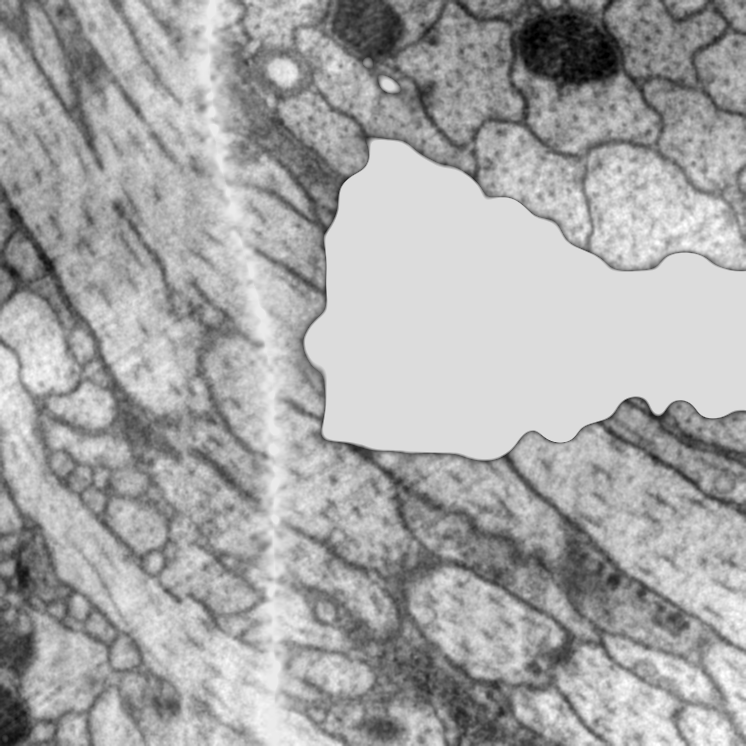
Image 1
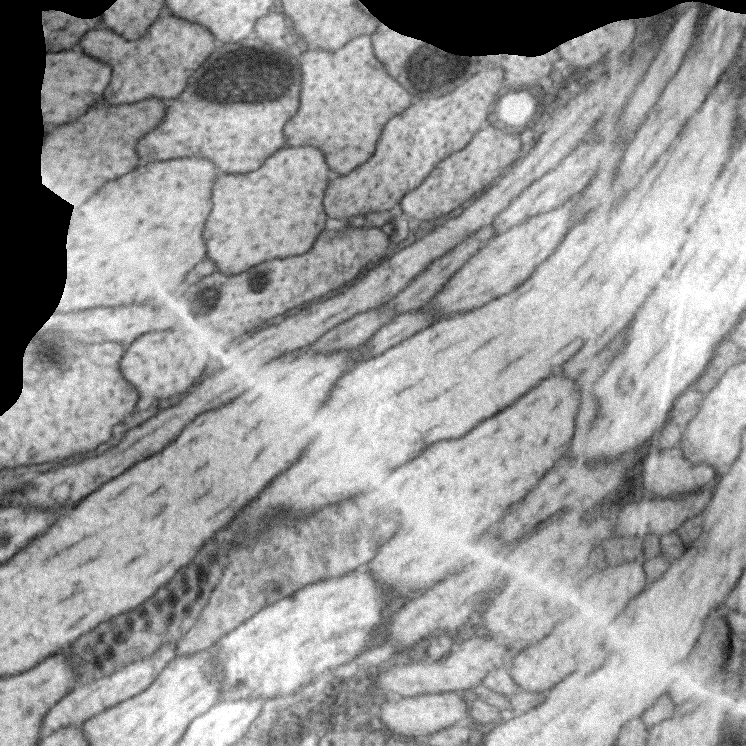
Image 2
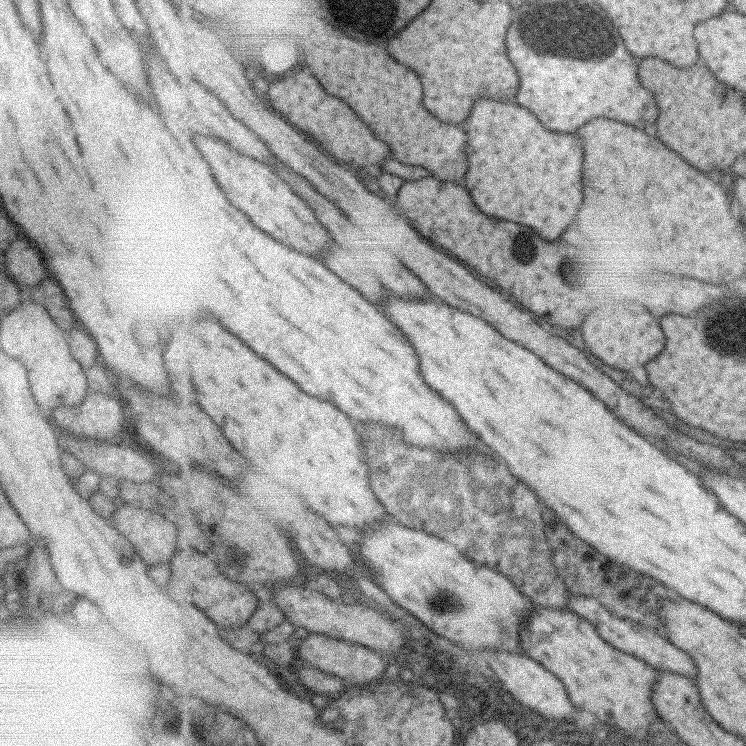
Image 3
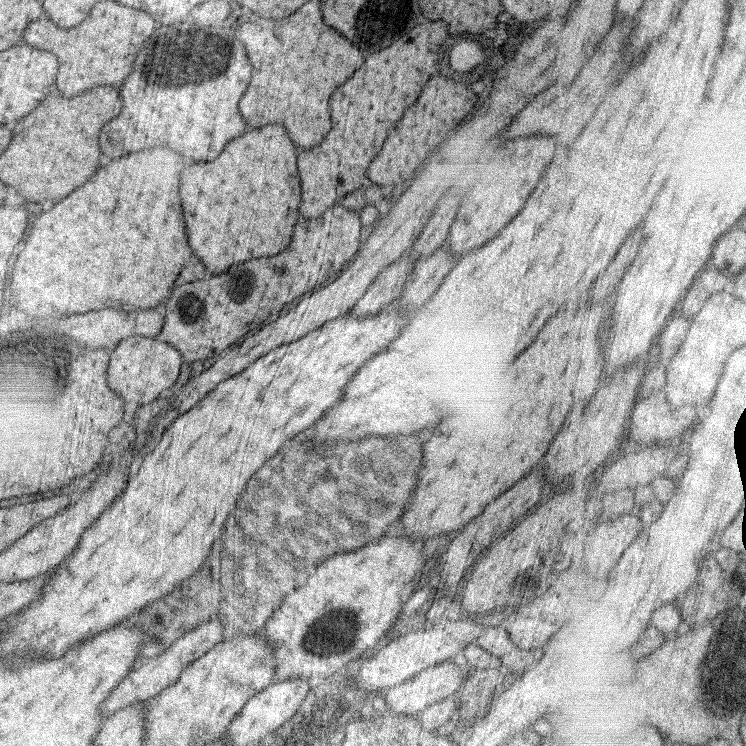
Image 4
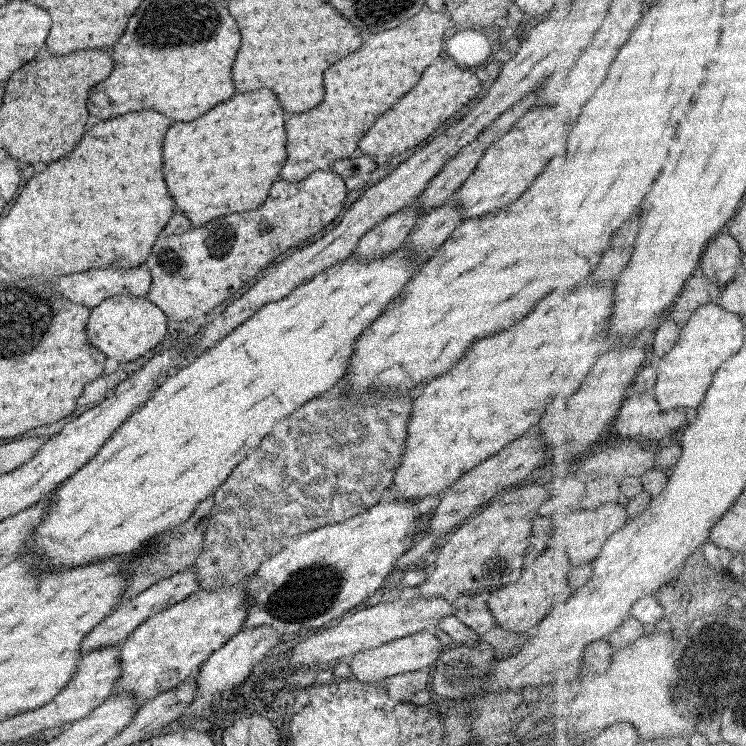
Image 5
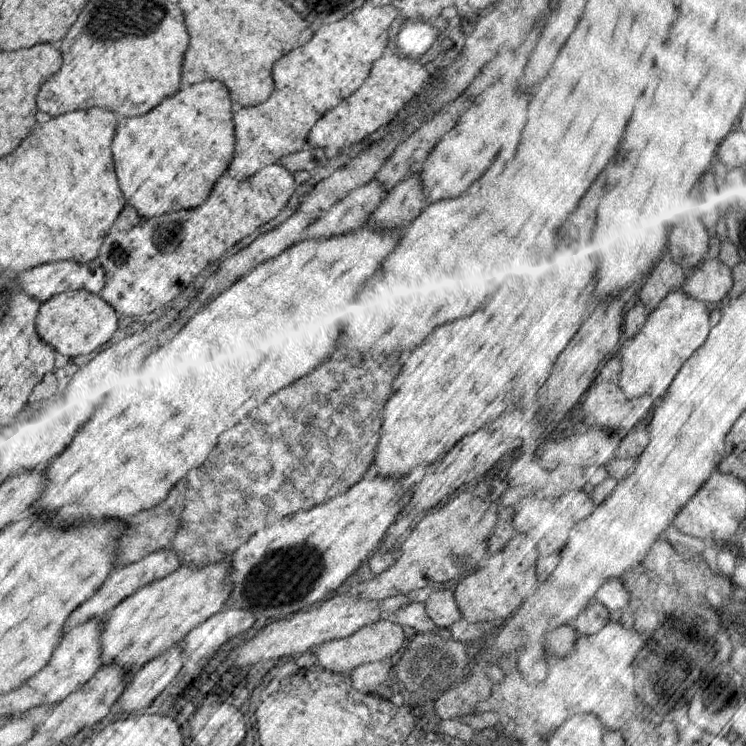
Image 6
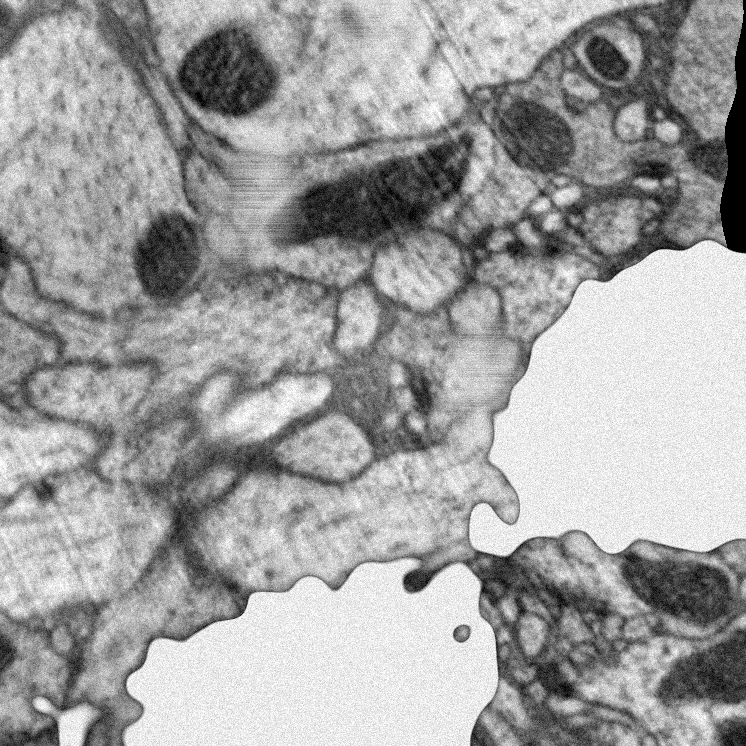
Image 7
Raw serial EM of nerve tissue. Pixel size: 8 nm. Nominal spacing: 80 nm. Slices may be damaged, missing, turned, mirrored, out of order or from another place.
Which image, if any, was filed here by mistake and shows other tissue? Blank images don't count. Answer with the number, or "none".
7

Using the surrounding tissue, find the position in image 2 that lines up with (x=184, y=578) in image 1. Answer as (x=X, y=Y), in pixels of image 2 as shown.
(x=582, y=656)

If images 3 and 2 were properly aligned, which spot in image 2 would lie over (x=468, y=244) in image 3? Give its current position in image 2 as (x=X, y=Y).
(x=316, y=278)

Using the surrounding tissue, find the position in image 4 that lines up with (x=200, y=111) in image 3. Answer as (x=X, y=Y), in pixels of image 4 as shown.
(x=545, y=119)

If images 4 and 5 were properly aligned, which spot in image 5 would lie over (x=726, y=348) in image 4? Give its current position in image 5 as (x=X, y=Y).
(x=718, y=357)

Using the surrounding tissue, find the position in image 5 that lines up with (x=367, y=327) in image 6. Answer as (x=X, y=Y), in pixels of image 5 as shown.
(x=400, y=339)

